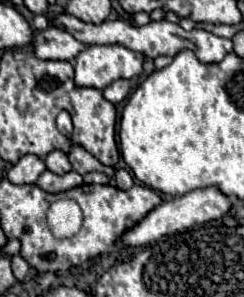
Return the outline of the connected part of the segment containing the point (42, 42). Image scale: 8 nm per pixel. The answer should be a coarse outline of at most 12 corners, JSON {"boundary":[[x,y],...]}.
{"boundary":[[64,29],[34,35],[38,59],[74,61],[86,45]]}

